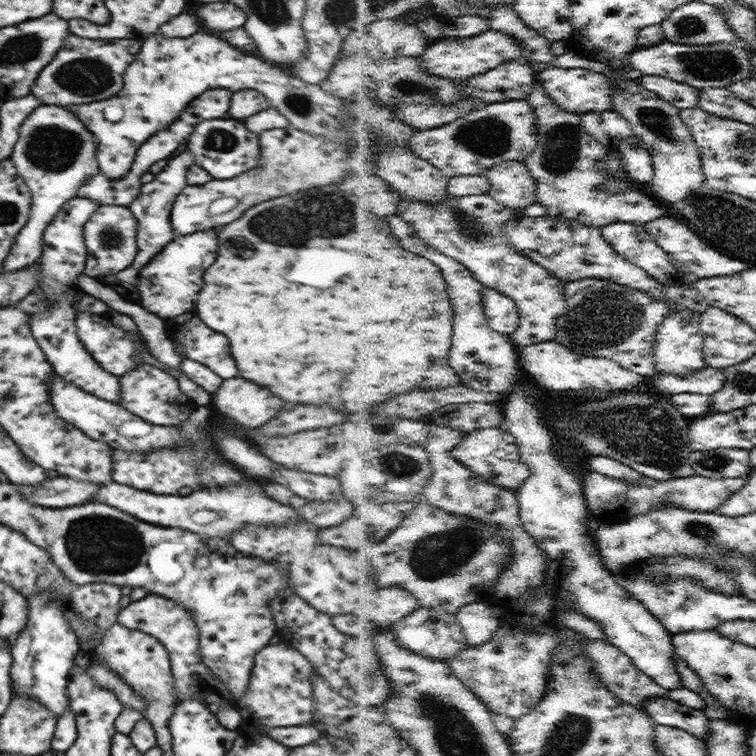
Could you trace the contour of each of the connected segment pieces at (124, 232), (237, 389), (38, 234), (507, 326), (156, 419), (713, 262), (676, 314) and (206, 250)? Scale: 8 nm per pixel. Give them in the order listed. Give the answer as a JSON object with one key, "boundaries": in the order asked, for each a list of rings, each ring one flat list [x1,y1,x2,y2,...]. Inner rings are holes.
{"boundaries":[[[99,205,83,227,87,259,83,275,97,280,130,267,137,255,137,221,127,206]],[[240,376,223,379,218,390,211,394,210,402,222,414,250,428,266,424,278,410,284,408,280,398]],[[38,105,20,125,19,139,9,159,25,180,32,195,30,220,18,232,15,243,4,262,4,273,20,271,39,261,43,249,44,230,55,214,77,190,99,172,94,135,66,107]],[[498,288,484,291,487,317,494,330,513,336,520,328,522,316,519,305,511,296,506,296]],[[142,363,119,379,119,404,134,416,158,426,178,426,190,416,190,409,193,407,190,399,179,389,178,379,164,370]],[[667,215,662,219,648,223,647,228,655,240,670,254,672,262,679,269,680,278,686,284,697,284,706,278,716,278,716,276,734,276,751,268,747,261,726,256,720,252,720,249,708,245,707,241,690,228,689,224,684,224,678,218,668,218]],[[678,307,660,326,660,340,656,344,655,361,662,373,682,376,694,375,709,366,706,353,706,337,703,334,703,314,690,310,688,307]],[[214,230,196,232,190,236,180,236,172,240,160,254,156,254,146,268,140,270,138,290,140,290,140,306,166,321,172,316,180,316,194,308,198,300,198,292,202,288,202,276,208,266,214,264,218,256,218,234],[160,278,160,280,158,280],[170,316,170,318,168,318]]]}

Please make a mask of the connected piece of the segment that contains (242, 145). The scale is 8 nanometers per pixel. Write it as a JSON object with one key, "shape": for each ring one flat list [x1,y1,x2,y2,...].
{"shape":[[206,120,200,122,192,134,192,150,196,164,218,180,234,178,254,168,260,160,259,134,246,130,244,124,238,120]]}

